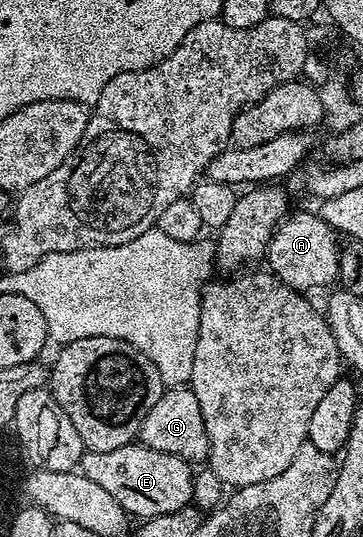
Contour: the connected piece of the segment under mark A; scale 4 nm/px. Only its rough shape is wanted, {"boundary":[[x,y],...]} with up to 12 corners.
{"boundary":[[319,212],[276,226],[267,268],[297,291],[337,284],[341,242]]}

